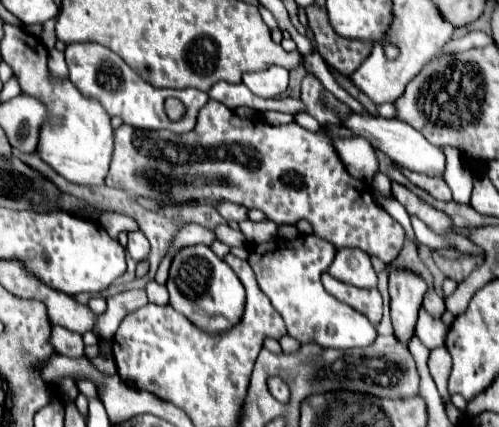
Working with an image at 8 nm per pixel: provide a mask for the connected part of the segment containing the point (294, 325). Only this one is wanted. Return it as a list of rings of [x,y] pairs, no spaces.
[[[315,234],[297,236],[295,240],[271,240],[251,246],[249,264],[257,276],[259,288],[283,316],[287,334],[291,338],[299,342],[315,342],[323,348],[365,348],[377,338],[375,326],[361,312],[333,298],[321,284],[321,274],[333,262],[335,252],[337,248],[327,240],[315,246]]]

